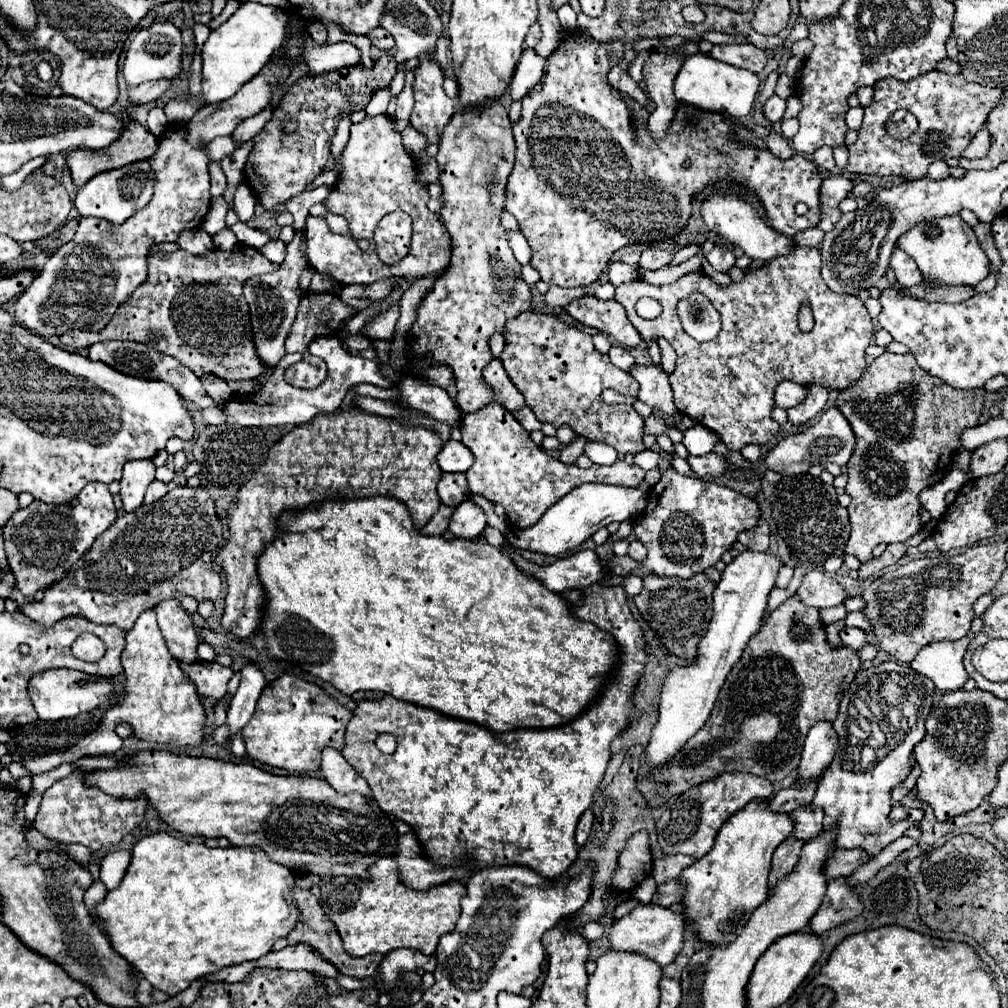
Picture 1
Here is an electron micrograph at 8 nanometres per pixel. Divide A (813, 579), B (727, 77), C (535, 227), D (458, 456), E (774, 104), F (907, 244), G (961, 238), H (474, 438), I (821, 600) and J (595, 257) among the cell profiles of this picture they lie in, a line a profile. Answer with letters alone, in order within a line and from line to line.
A I
B
C J
D
E
F G
H

